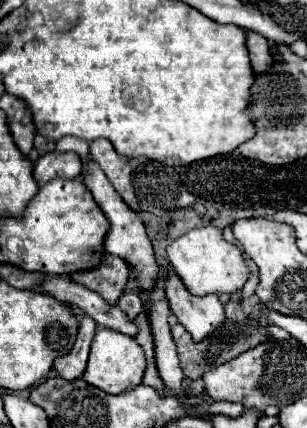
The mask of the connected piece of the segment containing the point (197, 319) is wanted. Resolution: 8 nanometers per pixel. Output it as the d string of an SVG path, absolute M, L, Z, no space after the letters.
M168 272L166 298L170 302L172 314L192 334L194 340L206 338L224 322L224 306L218 296L208 294L200 298L190 294L182 280L174 276L174 272Z

